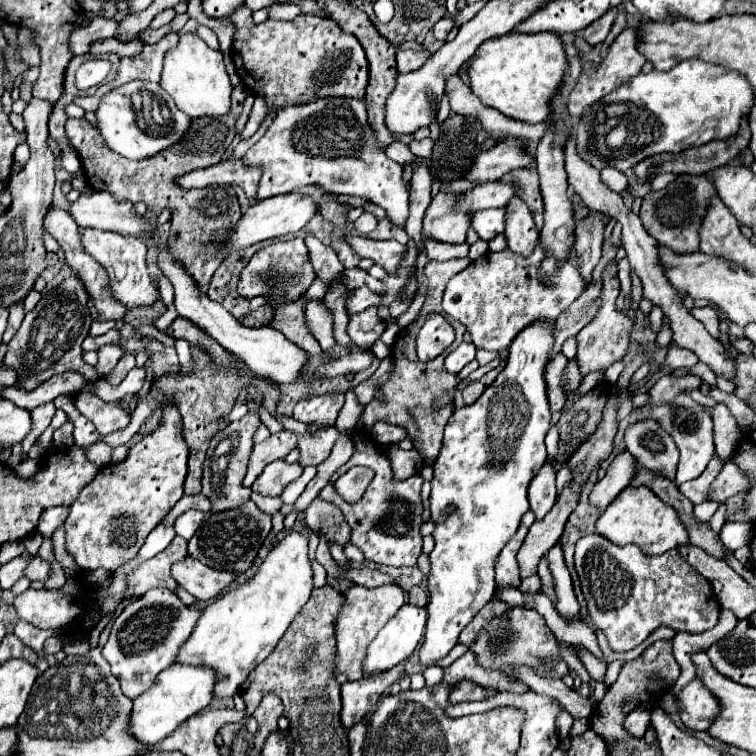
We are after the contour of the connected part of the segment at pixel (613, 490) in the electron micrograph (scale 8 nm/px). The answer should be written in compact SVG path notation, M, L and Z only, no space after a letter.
M620 452L608 466L608 472L602 480L596 482L590 492L590 504L598 510L606 510L606 506L630 484L634 476L634 456L628 452Z

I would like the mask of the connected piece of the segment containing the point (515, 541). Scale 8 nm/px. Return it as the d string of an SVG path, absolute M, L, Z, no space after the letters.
M520 526L518 532L512 536L512 540L500 552L500 558L496 562L496 584L498 586L518 586L520 584L516 552L518 552L518 548L524 542L526 532L528 532L528 528L526 526Z

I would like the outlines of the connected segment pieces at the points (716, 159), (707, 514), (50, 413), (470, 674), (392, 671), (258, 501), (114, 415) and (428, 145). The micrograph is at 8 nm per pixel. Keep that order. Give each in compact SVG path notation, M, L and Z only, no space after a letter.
M748 120L742 122L740 130L736 136L724 140L724 142L708 142L700 148L688 148L688 150L682 150L682 152L666 152L666 154L656 154L656 156L650 156L650 158L644 158L644 162L640 162L636 168L634 168L634 176L638 182L650 182L656 174L662 174L662 172L674 172L674 174L706 174L718 166L724 166L728 164L730 160L734 160L744 148L748 148L750 144L750 128L748 128Z
M710 500L710 502L698 504L698 506L694 508L694 514L696 514L696 518L700 518L700 520L704 522L704 520L710 520L716 510L718 510L718 504L716 504L714 500Z
M54 402L40 405L30 412L32 416L32 430L30 431L29 437L26 437L21 443L25 453L28 453L35 441L50 425L55 412Z
M468 650L464 656L460 656L452 666L444 668L444 682L446 684L456 684L464 678L468 678L480 686L486 686L486 688L498 688L499 691L522 694L529 689L522 682L508 680L500 672L490 672L490 670L484 670L482 666L478 666L472 650Z
M406 660L380 674L366 674L366 678L344 682L342 684L342 714L340 714L344 726L350 728L364 716L372 714L382 694L404 676L404 668L406 668Z
M252 494L252 502L266 514L276 514L282 506L282 500L280 498L266 498L266 496L260 496L260 494Z
M80 392L74 402L76 402L76 408L96 426L96 432L100 436L122 430L130 422L130 416L124 410L120 410L116 402L106 404L90 392Z
M412 140L410 142L410 150L414 152L414 156L422 156L428 158L432 154L432 140Z

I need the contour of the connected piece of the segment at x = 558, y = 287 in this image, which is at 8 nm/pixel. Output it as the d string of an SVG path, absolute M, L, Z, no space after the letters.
M536 244L534 254L528 258L520 258L508 248L502 252L486 252L474 260L472 266L456 274L456 278L450 278L442 300L444 312L468 328L476 348L494 352L508 350L512 338L524 326L540 318L556 320L586 288L586 282L576 268L574 254L564 266L558 268L550 282L542 282L538 278L538 266L542 258L544 250L540 244Z

